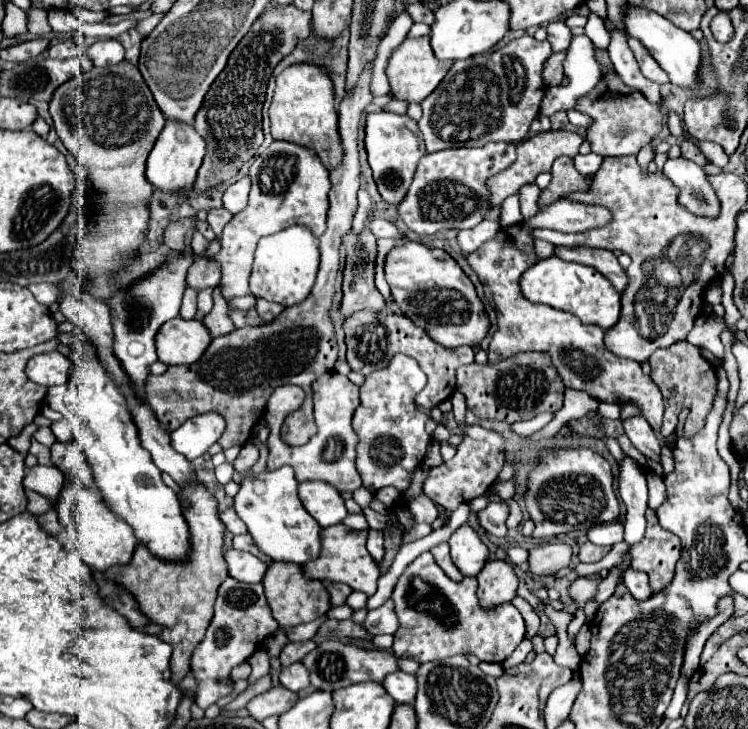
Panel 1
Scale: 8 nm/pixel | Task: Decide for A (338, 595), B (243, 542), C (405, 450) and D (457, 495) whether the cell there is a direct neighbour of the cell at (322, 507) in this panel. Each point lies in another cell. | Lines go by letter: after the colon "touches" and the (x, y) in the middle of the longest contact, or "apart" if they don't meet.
A: apart
B: apart
C: apart
D: apart

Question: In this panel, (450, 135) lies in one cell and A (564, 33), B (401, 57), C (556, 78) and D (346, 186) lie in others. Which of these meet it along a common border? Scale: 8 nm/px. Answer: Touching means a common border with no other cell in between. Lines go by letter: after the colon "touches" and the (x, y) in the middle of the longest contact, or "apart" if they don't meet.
A: touches (550, 45)
B: touches (439, 84)
C: touches (542, 71)
D: apart

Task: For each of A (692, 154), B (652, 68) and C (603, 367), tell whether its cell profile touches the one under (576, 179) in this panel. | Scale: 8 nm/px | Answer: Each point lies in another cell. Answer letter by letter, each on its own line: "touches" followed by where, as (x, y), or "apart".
A: apart
B: apart
C: touches (551, 202)

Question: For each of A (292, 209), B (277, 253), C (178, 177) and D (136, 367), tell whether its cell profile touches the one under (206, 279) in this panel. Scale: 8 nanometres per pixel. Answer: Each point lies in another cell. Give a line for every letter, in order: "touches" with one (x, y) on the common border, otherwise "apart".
A: touches (220, 269)
B: apart
C: apart
D: touches (187, 271)

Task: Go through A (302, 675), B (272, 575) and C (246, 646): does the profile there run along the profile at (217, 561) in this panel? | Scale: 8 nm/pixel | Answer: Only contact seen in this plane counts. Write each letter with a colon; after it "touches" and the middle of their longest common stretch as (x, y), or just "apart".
A: apart
B: apart
C: touches (208, 623)

